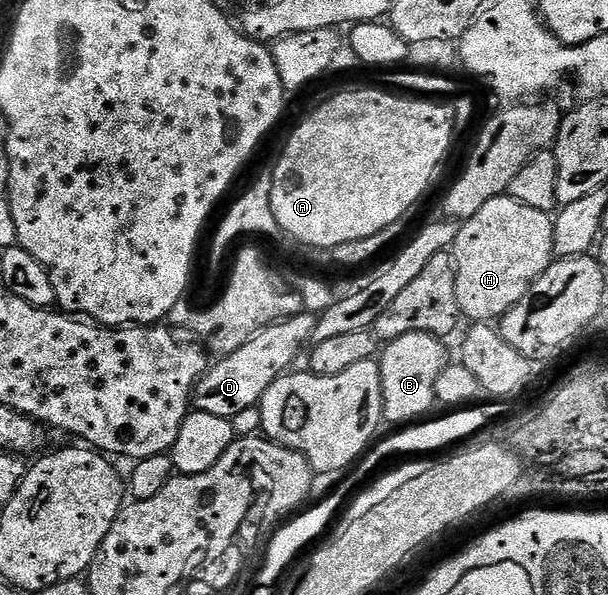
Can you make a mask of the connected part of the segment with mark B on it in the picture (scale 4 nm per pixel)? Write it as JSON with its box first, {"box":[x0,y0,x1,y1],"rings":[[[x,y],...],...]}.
{"box":[379,332,451,423],"rings":[[[407,332],[407,336],[399,336],[399,340],[384,343],[379,354],[379,365],[383,392],[381,412],[386,423],[416,423],[428,415],[425,413],[432,406],[438,405],[435,384],[438,383],[439,376],[451,364],[449,350],[441,342],[444,341],[436,334]]]}

